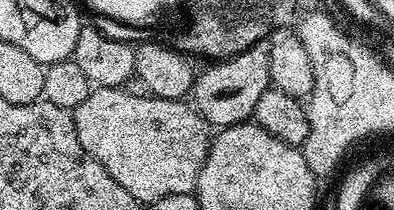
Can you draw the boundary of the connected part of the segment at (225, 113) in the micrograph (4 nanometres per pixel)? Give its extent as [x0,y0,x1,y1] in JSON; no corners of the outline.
[191,44,271,128]

